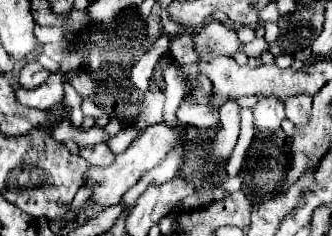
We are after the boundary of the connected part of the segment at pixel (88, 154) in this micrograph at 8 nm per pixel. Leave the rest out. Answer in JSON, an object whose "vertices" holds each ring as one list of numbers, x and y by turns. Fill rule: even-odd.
{"vertices":[[95,144,93,148,85,148,79,152,85,160,89,160,93,166,109,166,115,160,115,154,107,144]]}

